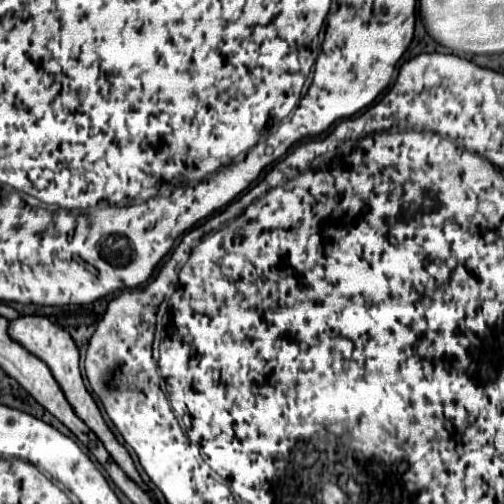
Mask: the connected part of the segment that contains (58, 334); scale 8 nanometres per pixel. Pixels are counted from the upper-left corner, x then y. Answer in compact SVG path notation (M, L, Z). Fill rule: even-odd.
M31 314L31 316L19 316L17 320L9 322L9 336L11 336L15 342L19 342L25 350L29 350L31 354L35 354L37 358L41 358L41 360L49 366L49 370L53 372L57 384L61 386L63 394L67 396L69 404L73 406L75 414L97 434L97 438L105 444L105 450L111 454L111 458L117 462L117 466L119 466L133 482L137 482L137 484L141 486L141 490L145 490L149 496L155 498L155 494L149 490L149 486L141 480L139 472L135 470L135 464L133 464L129 452L125 450L125 446L121 446L121 444L117 442L117 438L113 436L113 432L111 432L109 426L105 424L105 420L103 420L103 416L101 416L101 412L99 412L93 396L87 392L87 388L85 388L85 384L83 384L81 370L79 370L79 350L77 350L77 346L75 346L75 342L73 342L71 334L65 332L61 326L53 324L49 318L45 318L45 316L33 316L33 314Z

